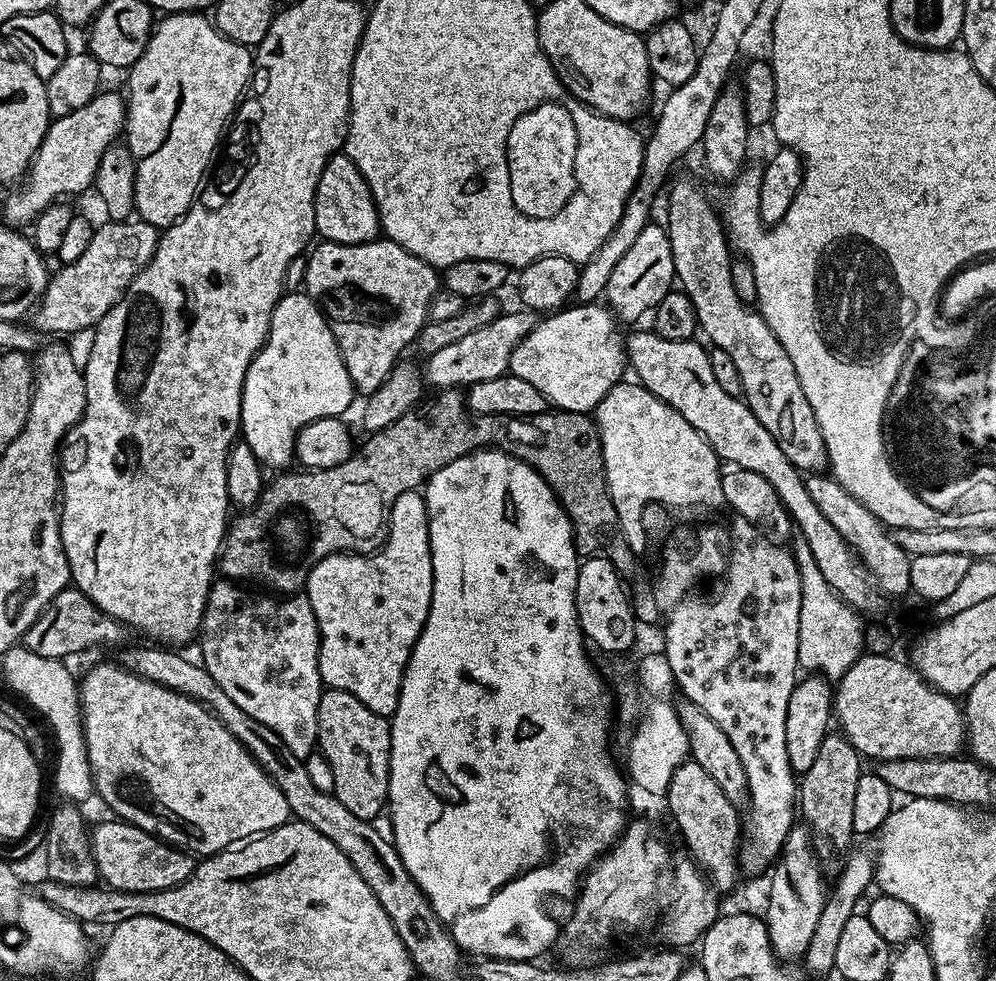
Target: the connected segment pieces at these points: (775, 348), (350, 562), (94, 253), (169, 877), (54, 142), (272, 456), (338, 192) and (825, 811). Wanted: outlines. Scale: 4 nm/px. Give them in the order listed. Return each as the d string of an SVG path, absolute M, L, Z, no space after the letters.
M675 180L666 188L670 250L674 254L679 291L693 304L699 331L702 334L704 331L703 339L712 348L721 348L730 354L742 378L744 403L750 406L754 418L766 426L770 438L778 442L782 454L802 473L823 473L829 467L828 450L818 418L814 418L802 382L798 382L798 370L794 370L790 354L786 354L782 342L778 342L774 330L770 330L759 311L738 298L738 290L734 290L734 282L730 282L734 252L717 209L716 212L712 209L711 202L694 181Z
M419 491L407 492L396 499L392 507L390 523L386 528L386 539L375 554L337 554L322 558L322 562L318 562L318 566L314 566L310 570L306 585L306 595L310 606L314 606L314 618L318 622L318 630L320 631L321 681L329 688L346 690L350 694L354 694L354 698L358 698L358 702L362 702L370 710L374 710L374 714L392 717L396 713L402 678L404 677L406 666L410 662L412 648L422 634L428 611L432 605L432 547L428 537L428 511L424 505L423 495Z
M139 218L127 220L108 220L97 227L90 238L90 246L86 246L86 254L82 258L74 258L74 262L65 264L48 281L48 288L44 292L38 307L35 309L34 327L37 332L84 332L95 329L102 318L122 298L122 294L130 286L130 282L145 266L152 261L156 254L156 244L160 241L160 232L154 225Z
M108 818L105 824L91 829L94 862L99 879L107 887L123 892L153 892L178 886L192 876L194 860L187 851L165 844L159 836L151 836L133 824L125 824L119 818Z
M97 91L96 97L86 106L78 106L65 116L55 117L49 123L42 146L36 151L32 167L19 186L4 200L4 220L8 226L28 226L41 216L51 204L76 196L93 187L98 174L98 162L112 144L121 139L126 128L126 100L116 92Z
M303 290L289 291L281 295L270 318L266 342L260 347L260 353L250 362L250 370L246 370L240 415L243 443L248 444L250 450L254 450L261 465L269 469L276 468L272 470L287 469L293 463L296 454L296 435L307 424L318 418L343 417L344 411L352 404L352 396L354 397L352 379L346 370L344 359L328 325L328 319L320 311L320 307Z
M337 154L326 162L322 178L318 178L318 190L314 198L314 218L320 240L339 244L361 244L381 235L380 215L366 178L354 166L350 157Z
M839 730L829 731L818 750L814 766L798 780L798 812L803 823L817 837L829 840L836 848L847 849L854 839L854 794L858 790L858 778L862 774L862 757L859 750Z

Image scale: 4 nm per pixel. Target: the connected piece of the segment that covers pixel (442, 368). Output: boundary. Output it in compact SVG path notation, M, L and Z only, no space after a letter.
M531 310L519 311L505 311L496 316L494 322L482 326L482 330L474 330L474 334L466 334L466 338L450 342L450 346L442 346L442 350L427 357L422 368L425 381L431 387L433 384L436 390L460 390L505 375L509 371L518 342L522 342L522 338L526 338L526 334L530 334L530 330L534 330L538 323L537 313Z

